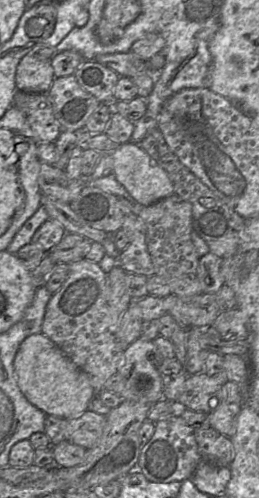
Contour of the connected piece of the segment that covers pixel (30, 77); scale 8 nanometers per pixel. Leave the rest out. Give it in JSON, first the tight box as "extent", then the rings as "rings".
{"extent":[16,55,55,93],"rings":[[[25,55],[16,69],[16,87],[27,93],[48,93],[55,77],[50,59]]]}

